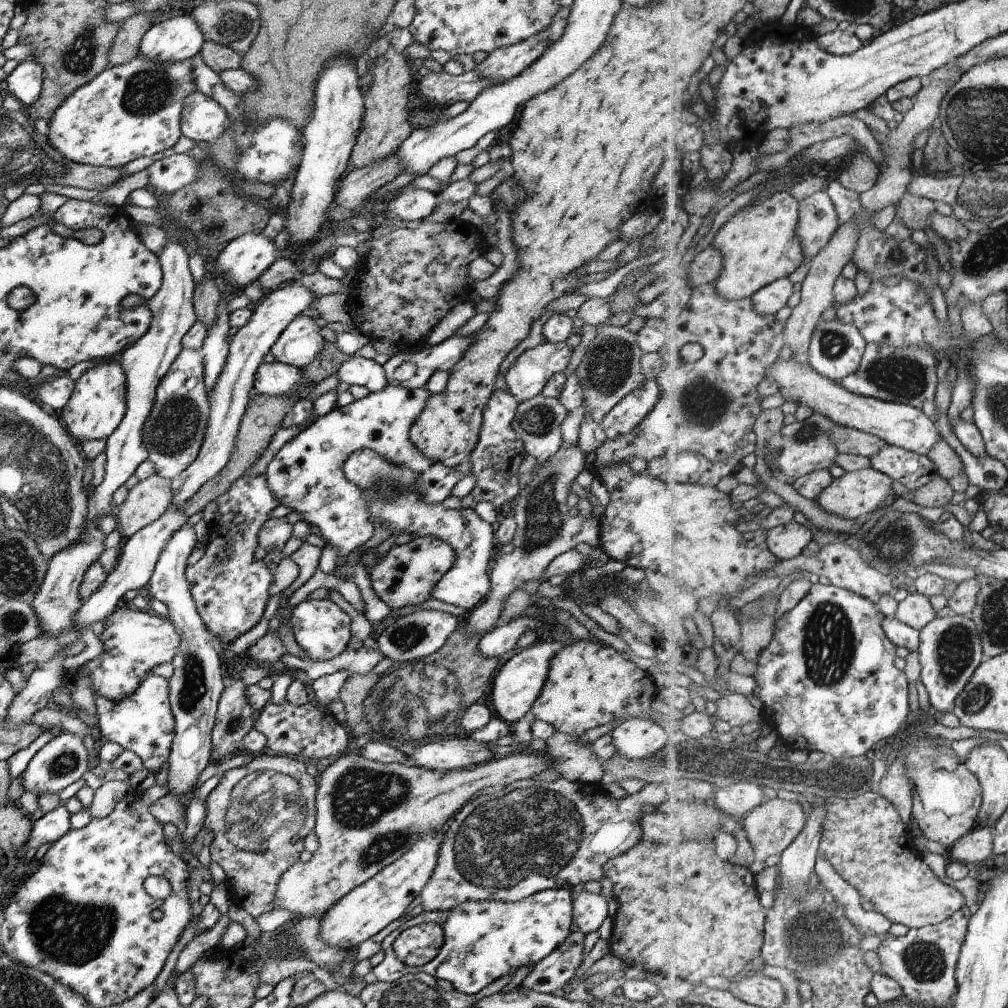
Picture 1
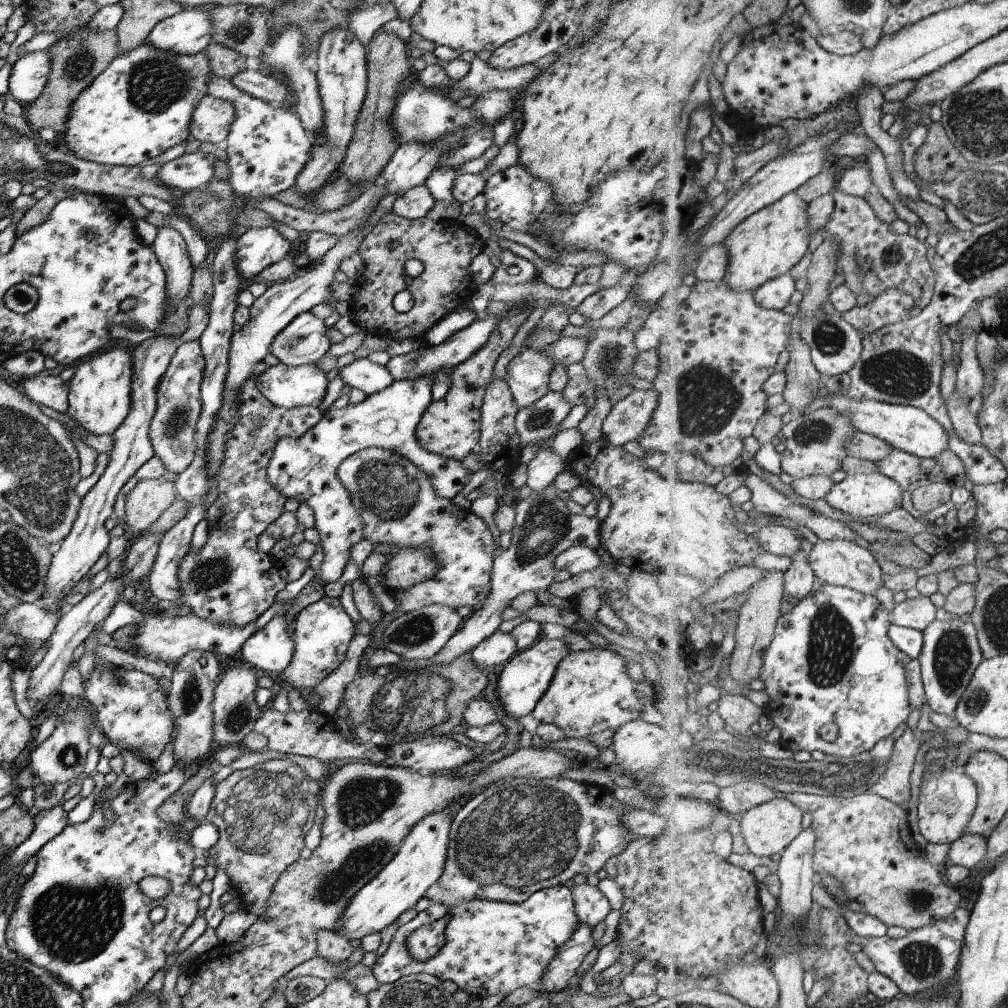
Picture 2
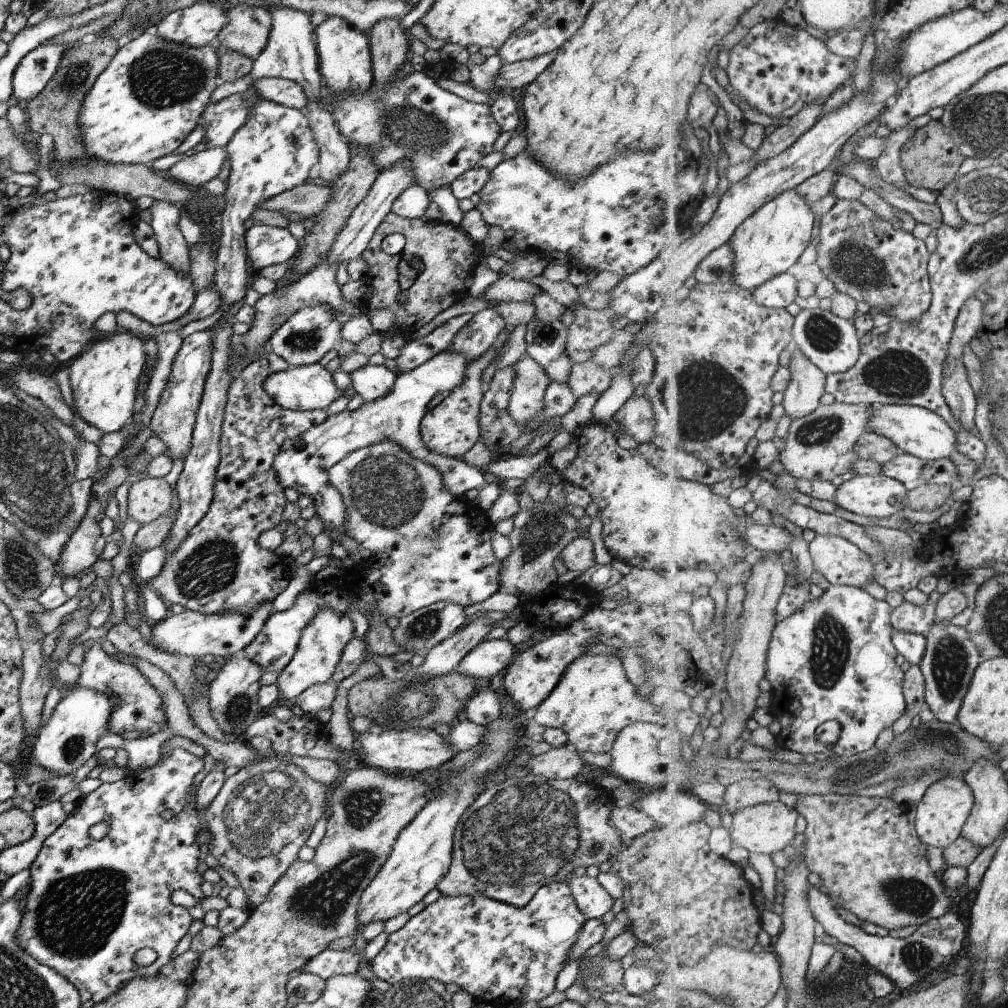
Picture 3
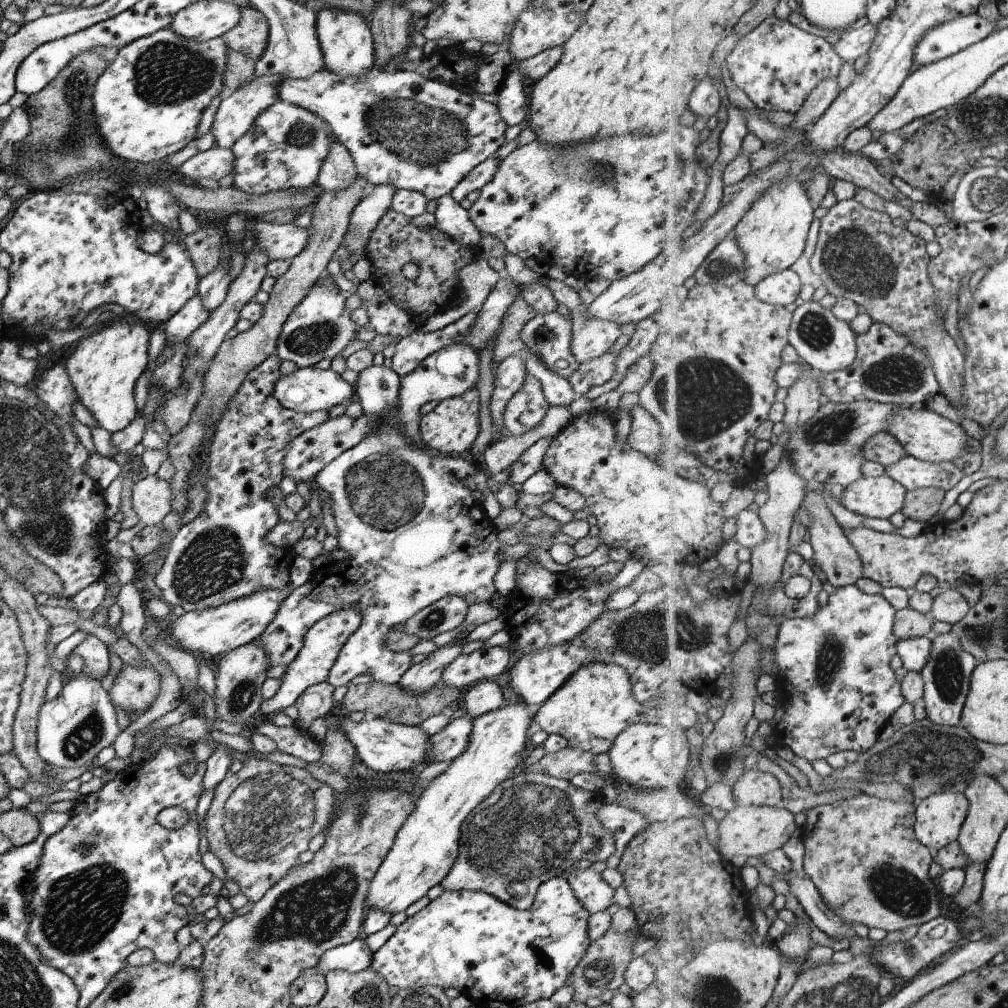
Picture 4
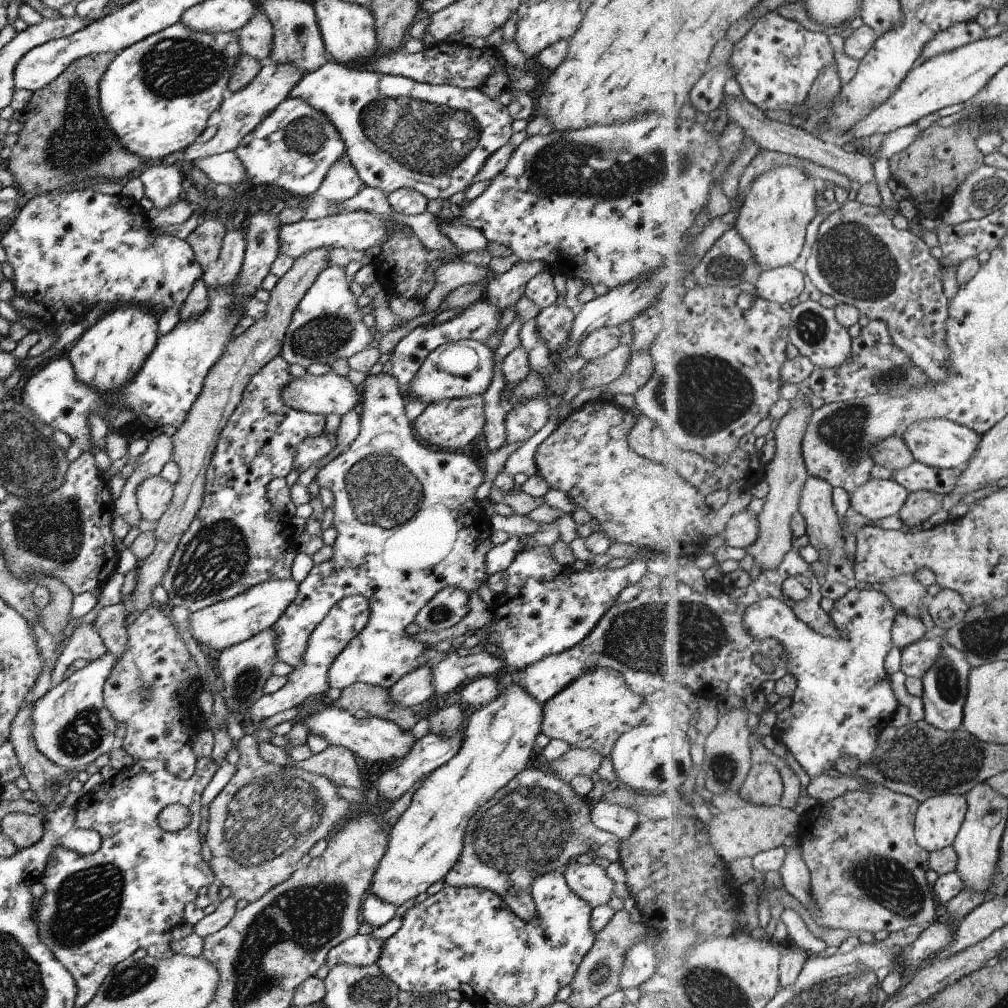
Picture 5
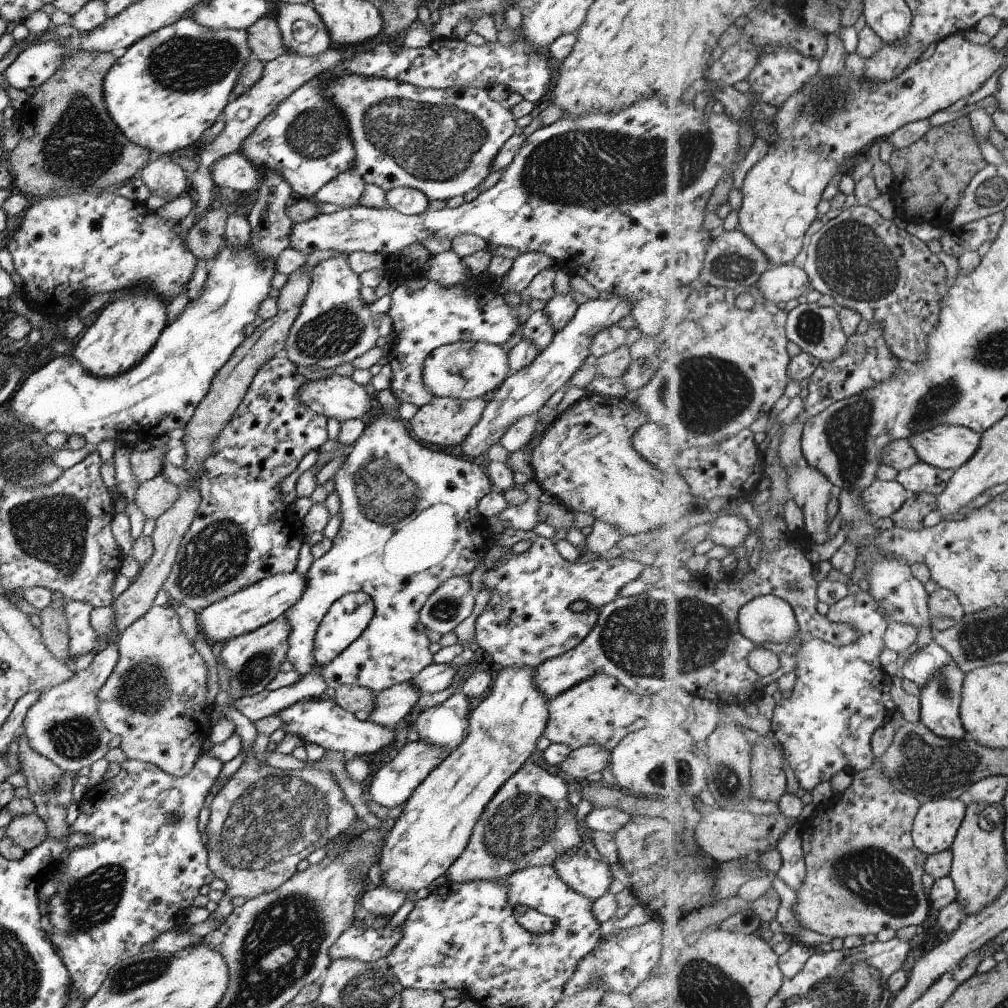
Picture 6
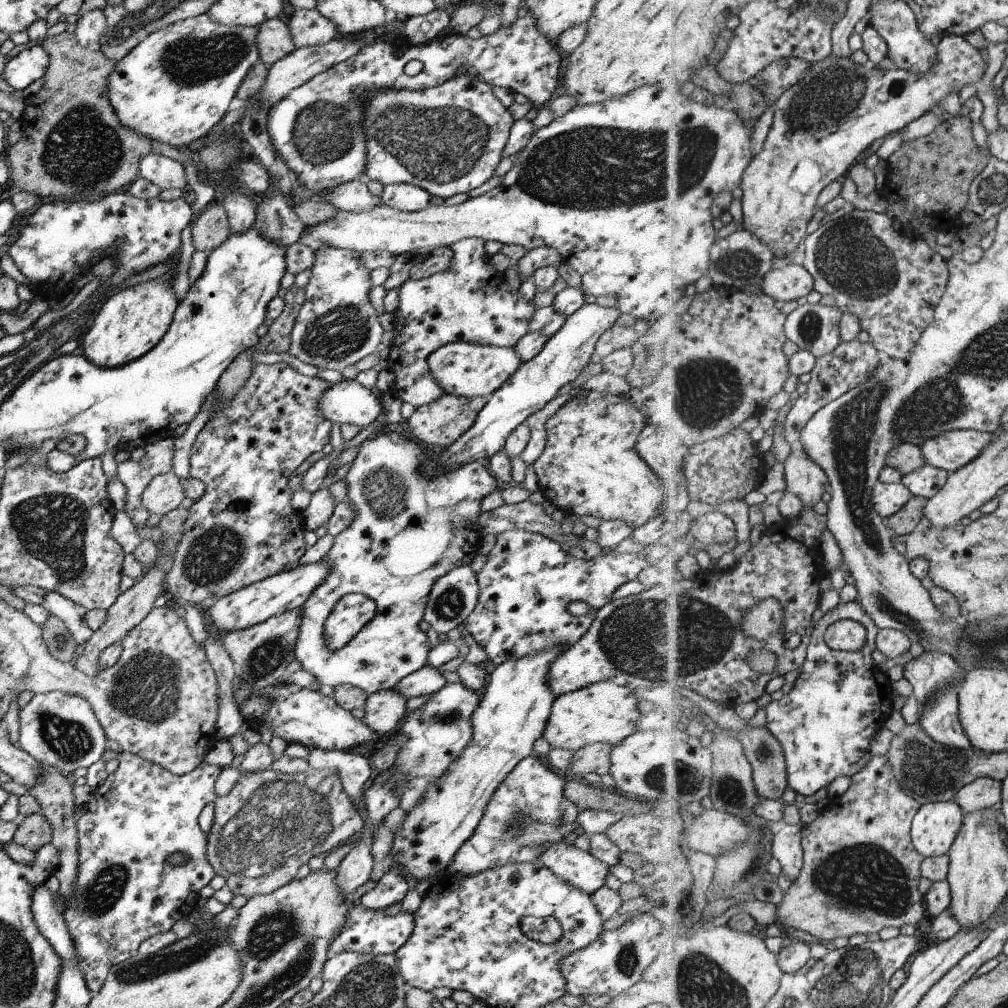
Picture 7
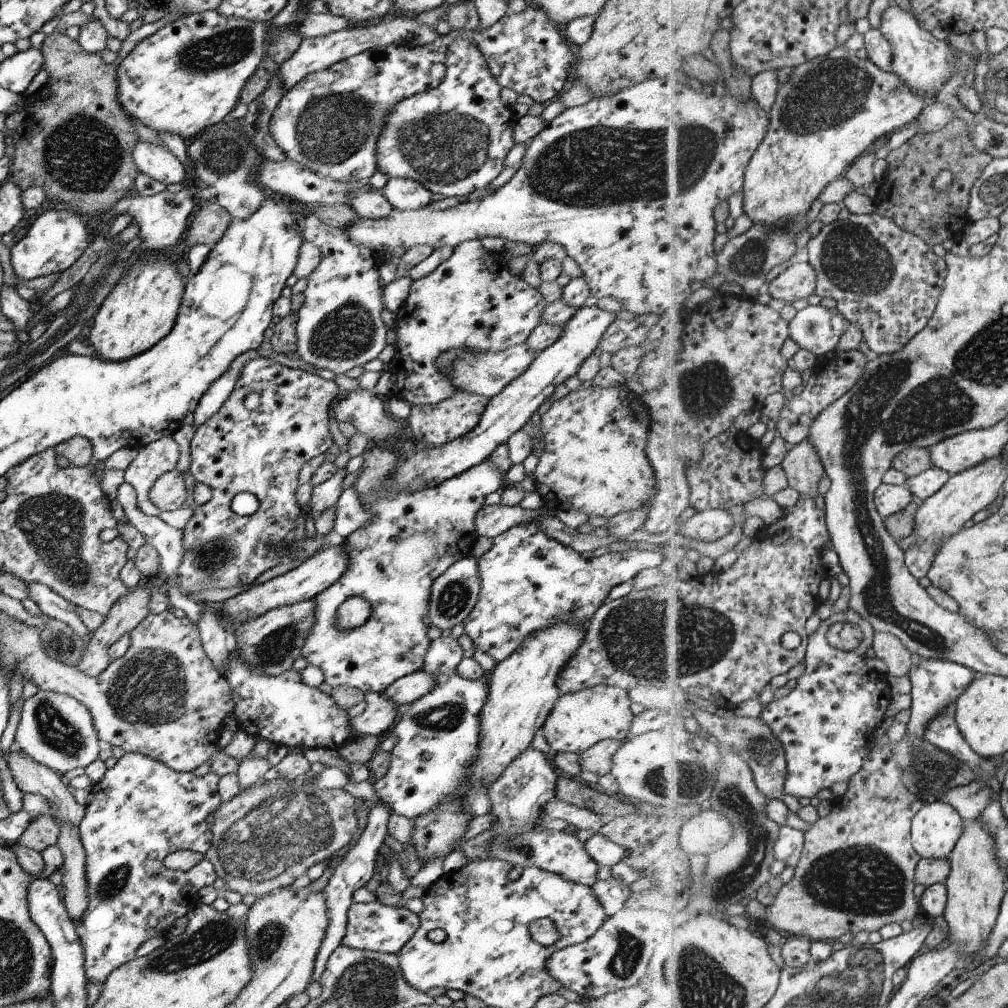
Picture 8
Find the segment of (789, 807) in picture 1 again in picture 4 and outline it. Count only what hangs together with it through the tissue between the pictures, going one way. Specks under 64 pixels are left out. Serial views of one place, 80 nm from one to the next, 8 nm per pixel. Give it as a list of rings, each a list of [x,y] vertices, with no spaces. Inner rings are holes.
[[[750,805],[736,806],[719,821],[719,844],[718,850],[727,859],[732,856],[744,855],[747,857],[767,854],[773,850],[783,848],[795,834],[795,814],[777,806]]]

